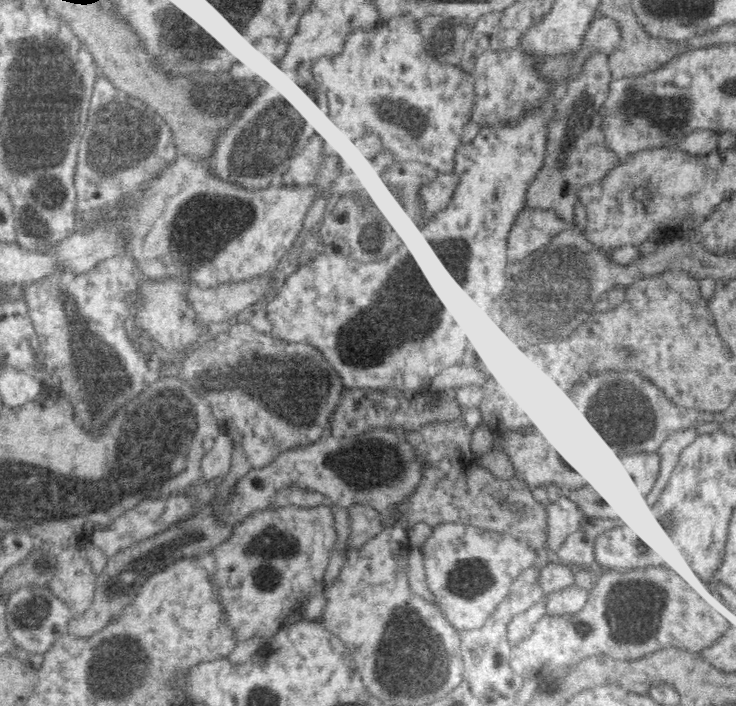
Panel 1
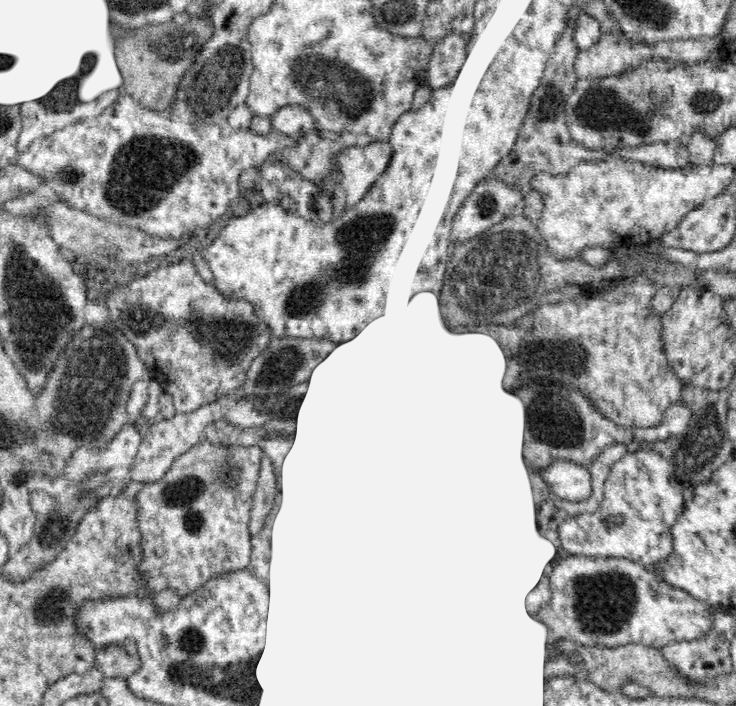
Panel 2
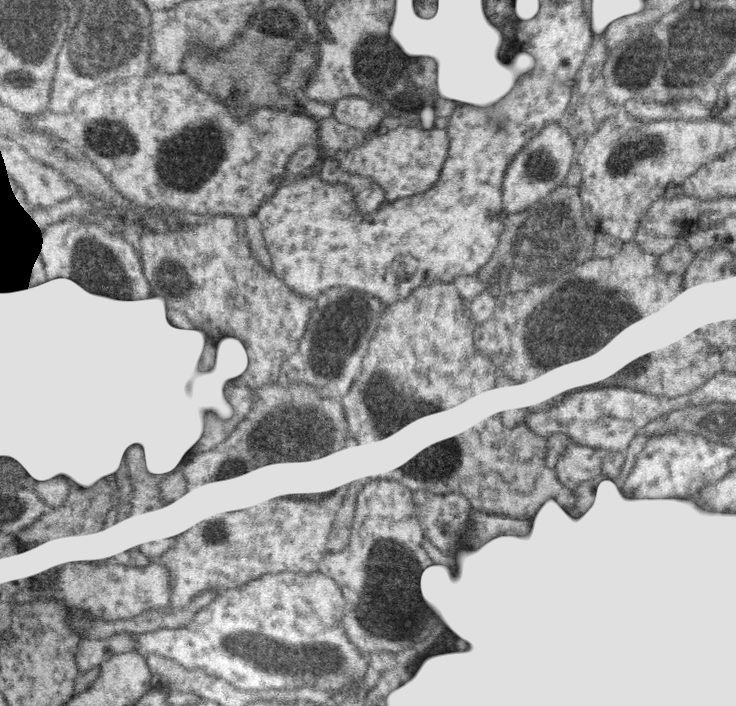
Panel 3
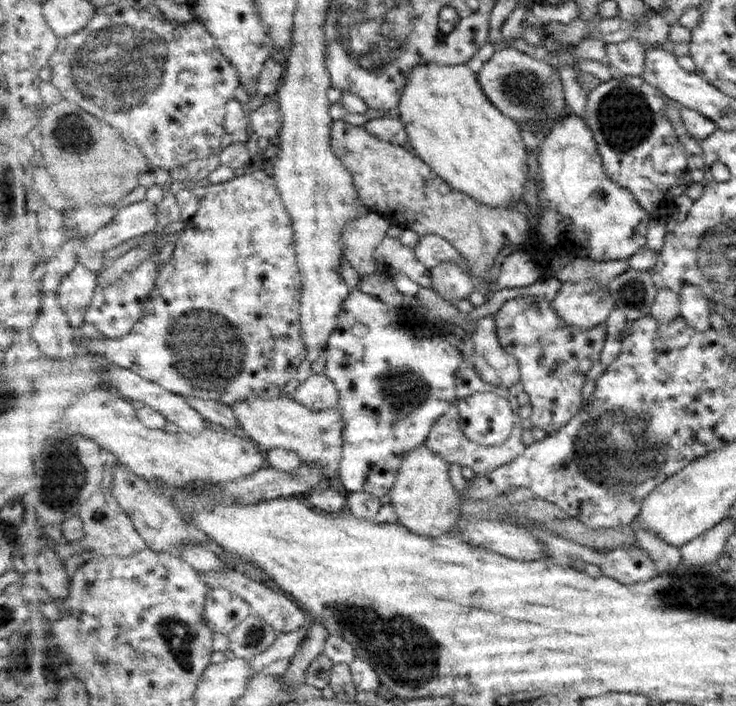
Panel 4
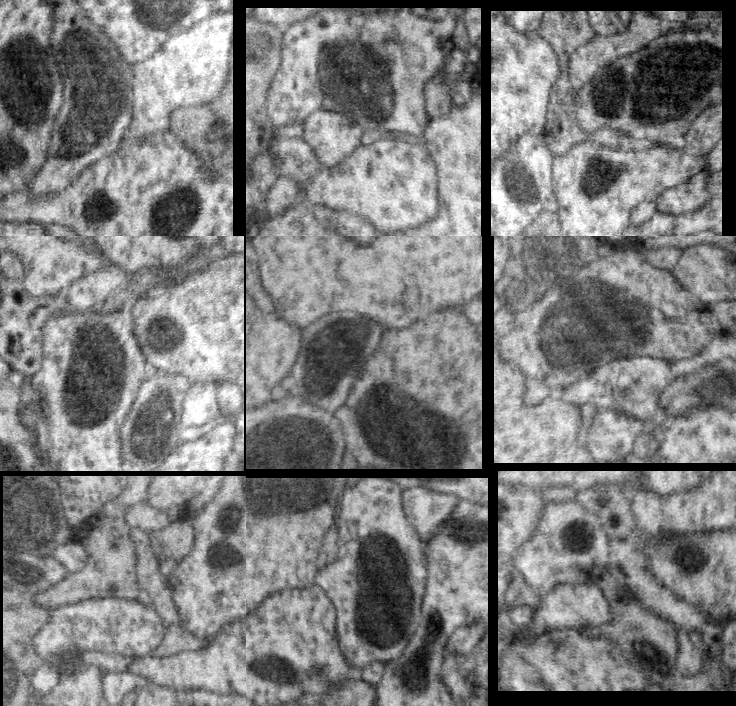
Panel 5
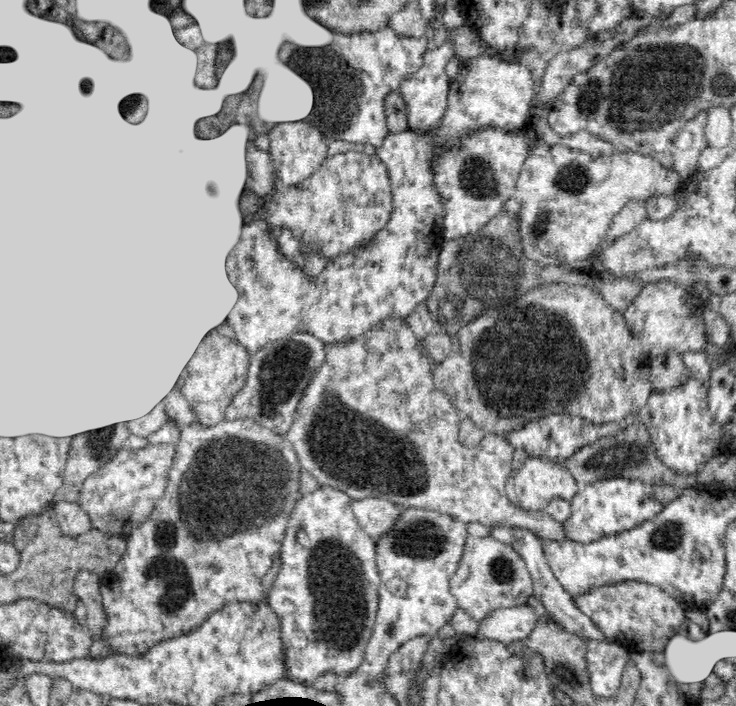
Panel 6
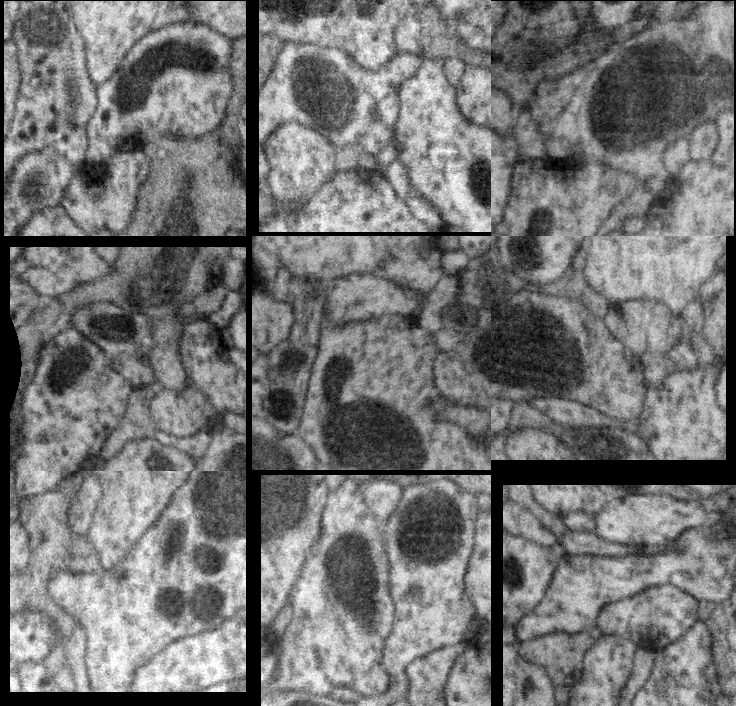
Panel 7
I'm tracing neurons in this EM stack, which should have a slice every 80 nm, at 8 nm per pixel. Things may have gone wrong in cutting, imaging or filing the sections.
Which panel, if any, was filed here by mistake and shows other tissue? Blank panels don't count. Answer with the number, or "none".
4

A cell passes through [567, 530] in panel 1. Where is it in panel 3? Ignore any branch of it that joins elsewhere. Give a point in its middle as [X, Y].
[579, 464]

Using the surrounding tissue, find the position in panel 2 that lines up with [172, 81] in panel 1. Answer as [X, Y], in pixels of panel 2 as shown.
[123, 21]

